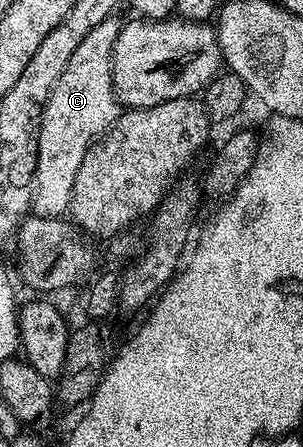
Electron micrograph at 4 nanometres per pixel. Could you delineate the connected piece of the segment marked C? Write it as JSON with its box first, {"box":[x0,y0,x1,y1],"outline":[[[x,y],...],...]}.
{"box":[32,16,122,218],"outline":[[[111,16],[100,20],[100,24],[96,24],[92,32],[84,36],[84,40],[80,40],[76,52],[72,52],[72,60],[68,60],[68,68],[64,68],[60,80],[56,80],[50,99],[46,102],[46,109],[42,112],[42,121],[36,135],[38,165],[34,168],[32,187],[32,210],[39,218],[61,218],[69,211],[72,184],[84,156],[90,151],[92,143],[101,138],[119,116],[120,103],[114,96],[112,84],[112,48],[122,27],[122,22],[116,19]]]}

